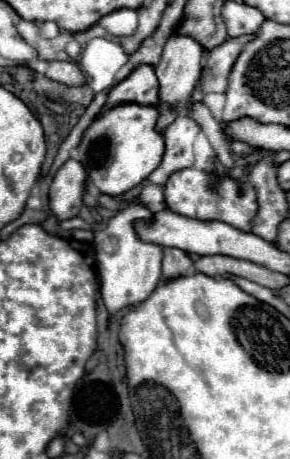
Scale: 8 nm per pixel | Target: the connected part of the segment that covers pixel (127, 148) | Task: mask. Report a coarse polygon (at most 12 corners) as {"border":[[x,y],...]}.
{"border":[[120,103],[84,131],[78,159],[106,195],[162,161],[154,105]]}

